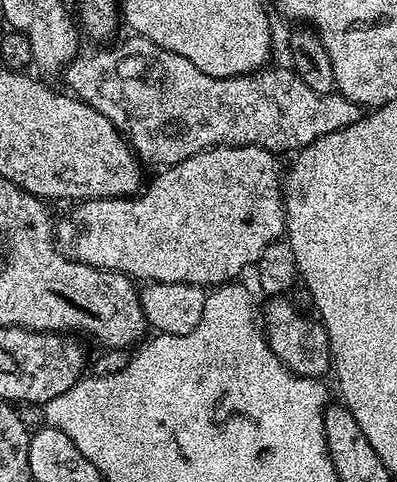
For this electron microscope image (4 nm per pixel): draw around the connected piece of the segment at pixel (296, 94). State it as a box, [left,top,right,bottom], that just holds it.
[64,35,362,163]

